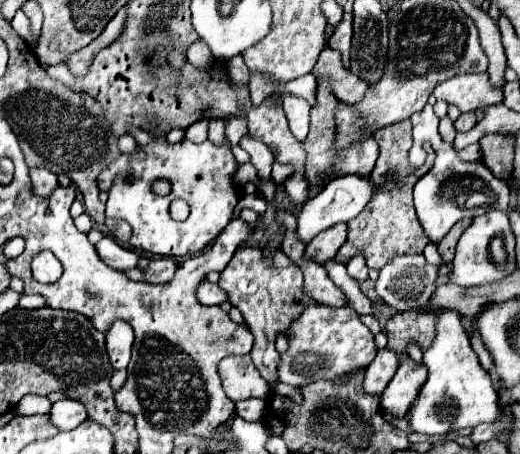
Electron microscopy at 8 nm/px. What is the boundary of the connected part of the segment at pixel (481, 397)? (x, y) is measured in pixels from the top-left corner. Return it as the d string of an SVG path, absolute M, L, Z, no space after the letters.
M433 309L433 313L437 315L435 339L423 353L423 363L429 369L429 377L411 405L411 429L425 435L447 435L449 429L495 423L503 417L503 409L497 403L497 389L469 345L469 335L461 323L461 315L453 309Z

